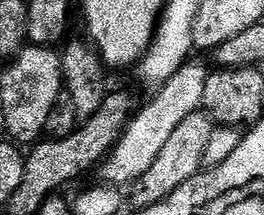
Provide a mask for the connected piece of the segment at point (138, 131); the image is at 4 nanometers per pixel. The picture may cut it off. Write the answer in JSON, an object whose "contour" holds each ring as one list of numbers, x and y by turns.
{"contour":[[195,61,183,63,178,69,178,73,174,73,174,77,167,79,157,90,159,92,149,105,142,110,139,108,133,114,119,142,101,164,100,173,107,184,115,187,135,184,142,173,146,173,147,169,154,165,158,153,166,145,167,138,173,135,174,129,178,129,178,124,186,121,186,117,190,117,190,113,203,108,202,93,206,93,206,81,209,74,210,67,204,63,195,63]]}

